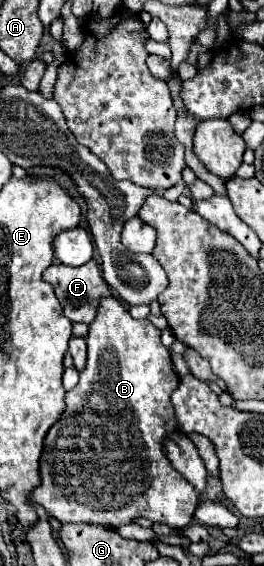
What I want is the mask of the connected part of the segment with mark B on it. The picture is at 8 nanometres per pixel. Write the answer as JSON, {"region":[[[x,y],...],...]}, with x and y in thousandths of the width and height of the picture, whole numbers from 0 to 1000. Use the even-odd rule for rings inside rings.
{"region":[[[436,521],[390,525],[330,592],[337,634],[299,677],[254,691],[254,723],[186,758],[155,804],[155,857],[125,882],[231,924],[345,924],[451,931],[549,913],[580,924],[693,935],[723,924],[754,875],[686,836],[655,829],[610,793],[610,779],[663,761],[648,694],[678,680],[648,627],[610,606],[610,585],[564,564],[504,564]]]}

